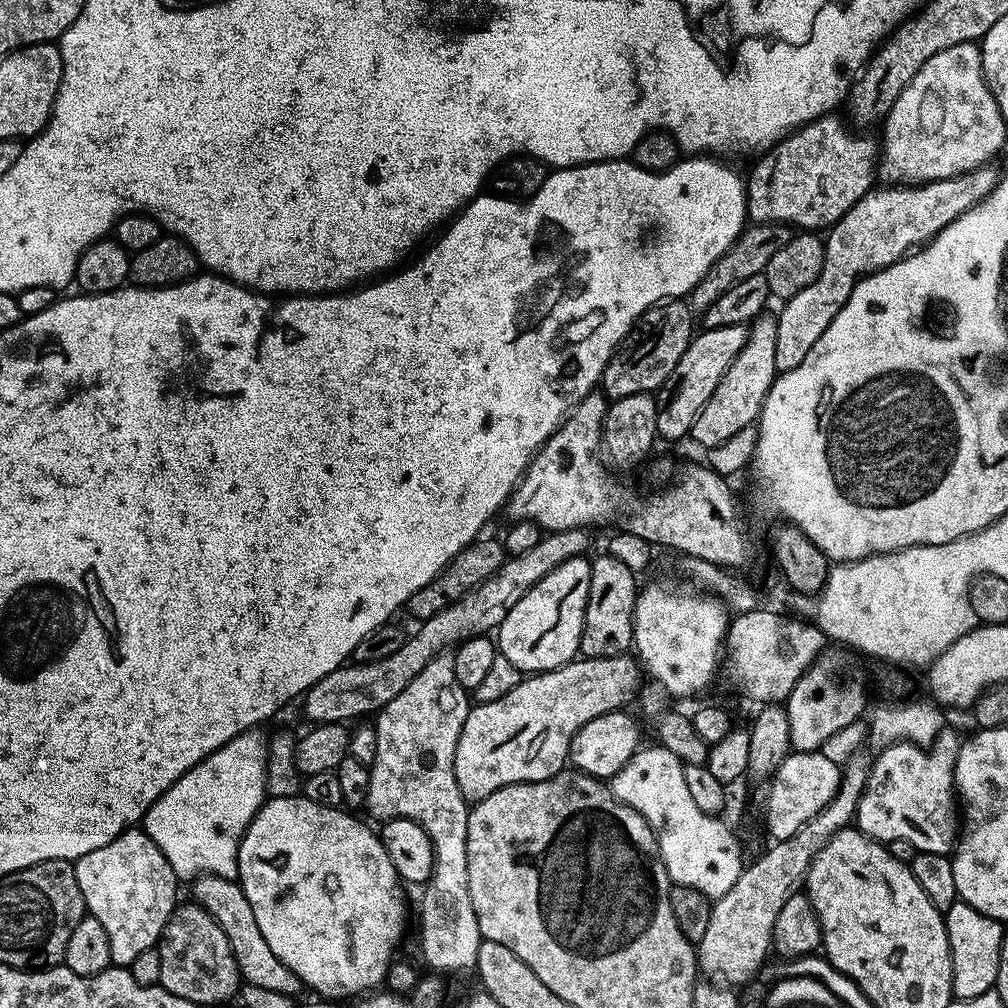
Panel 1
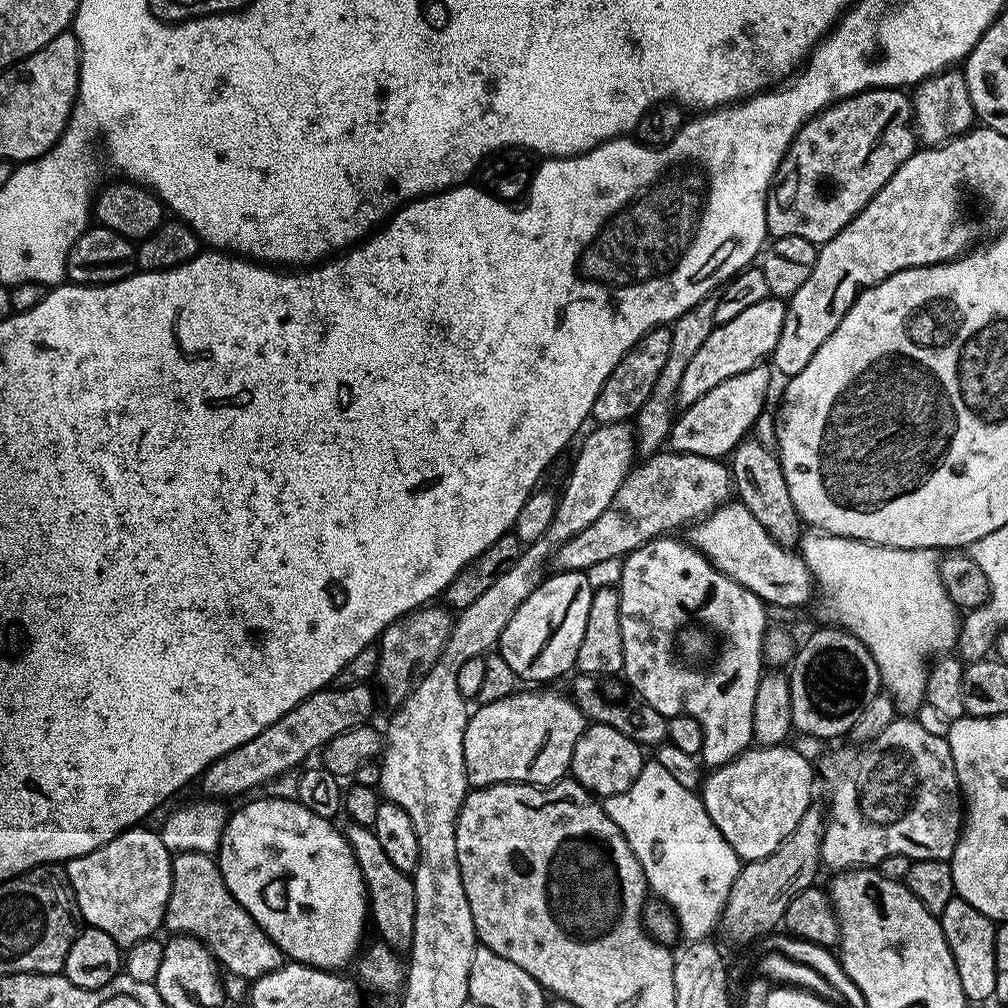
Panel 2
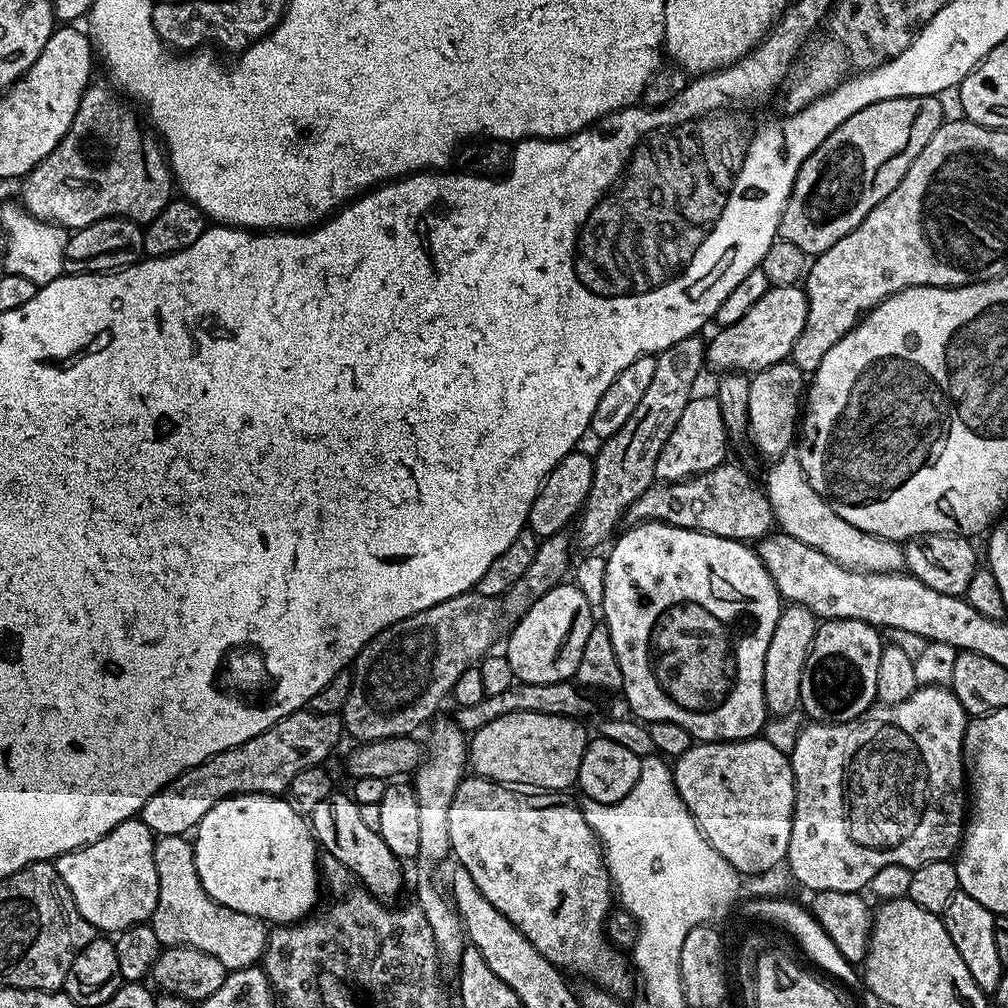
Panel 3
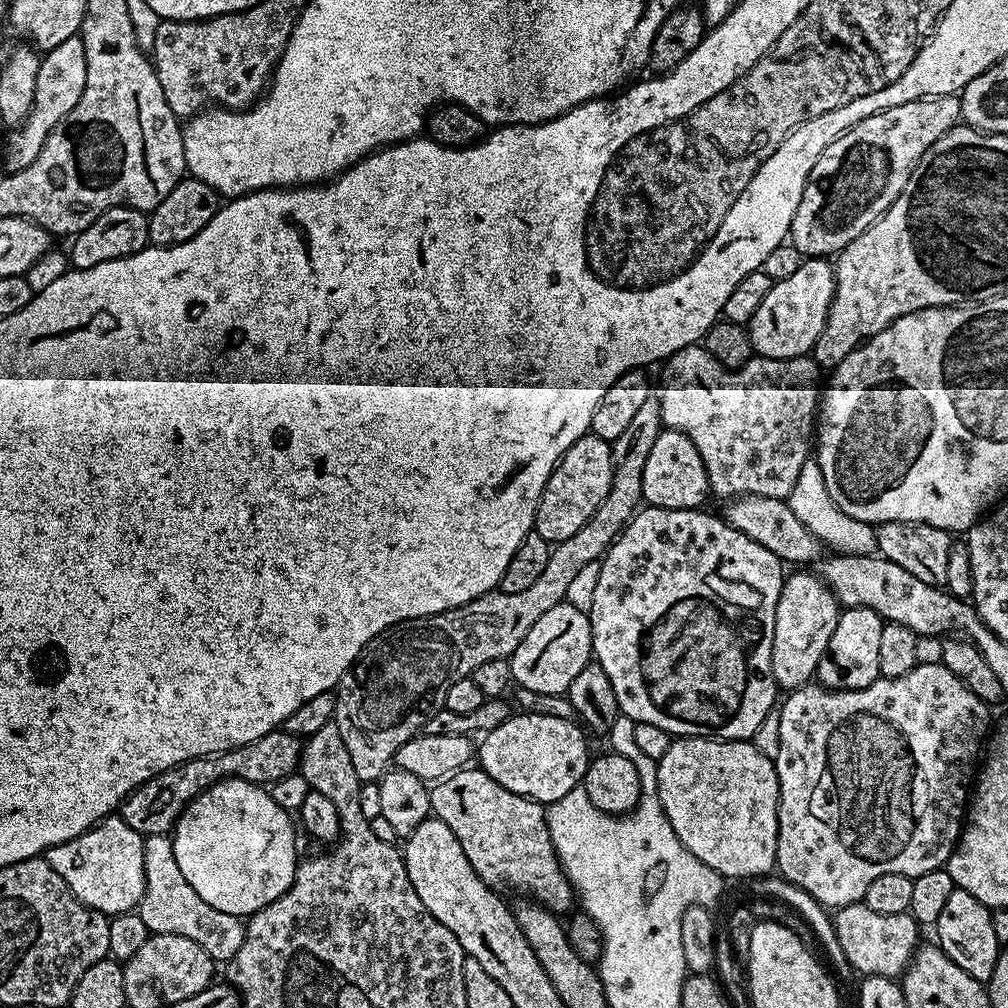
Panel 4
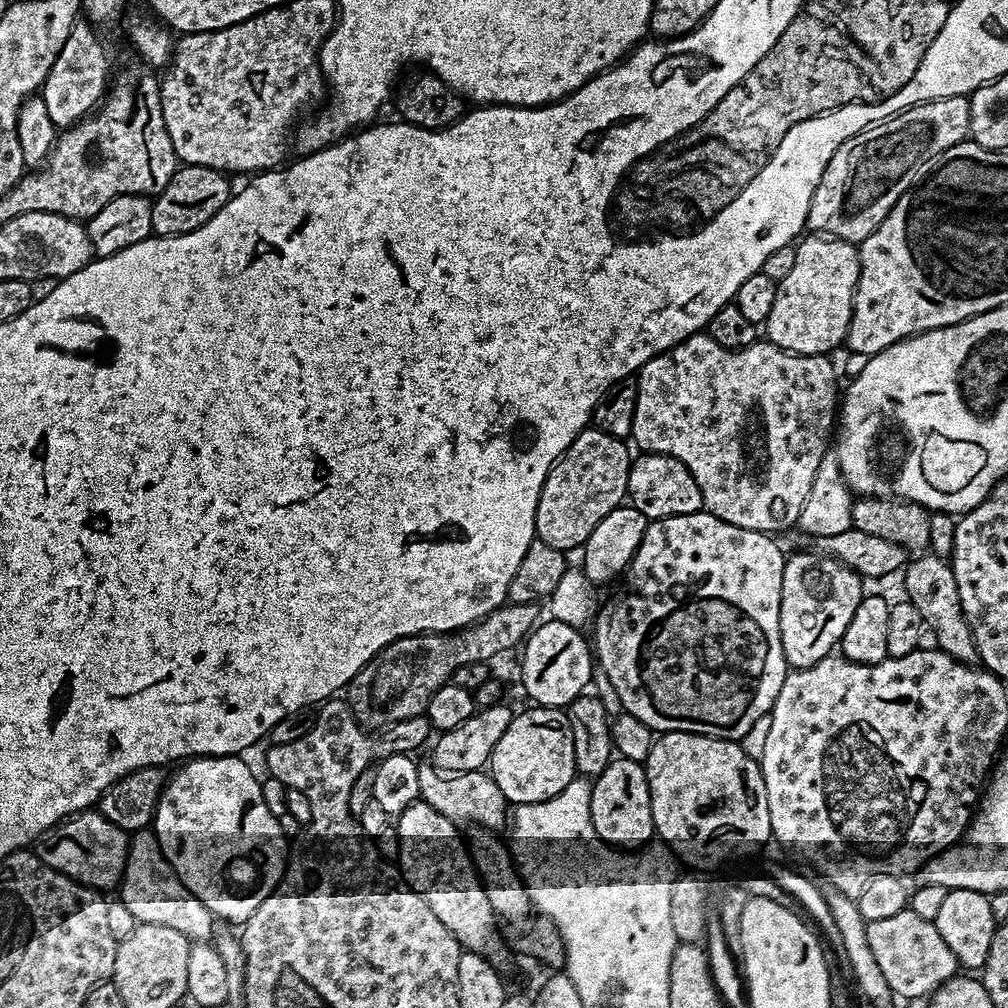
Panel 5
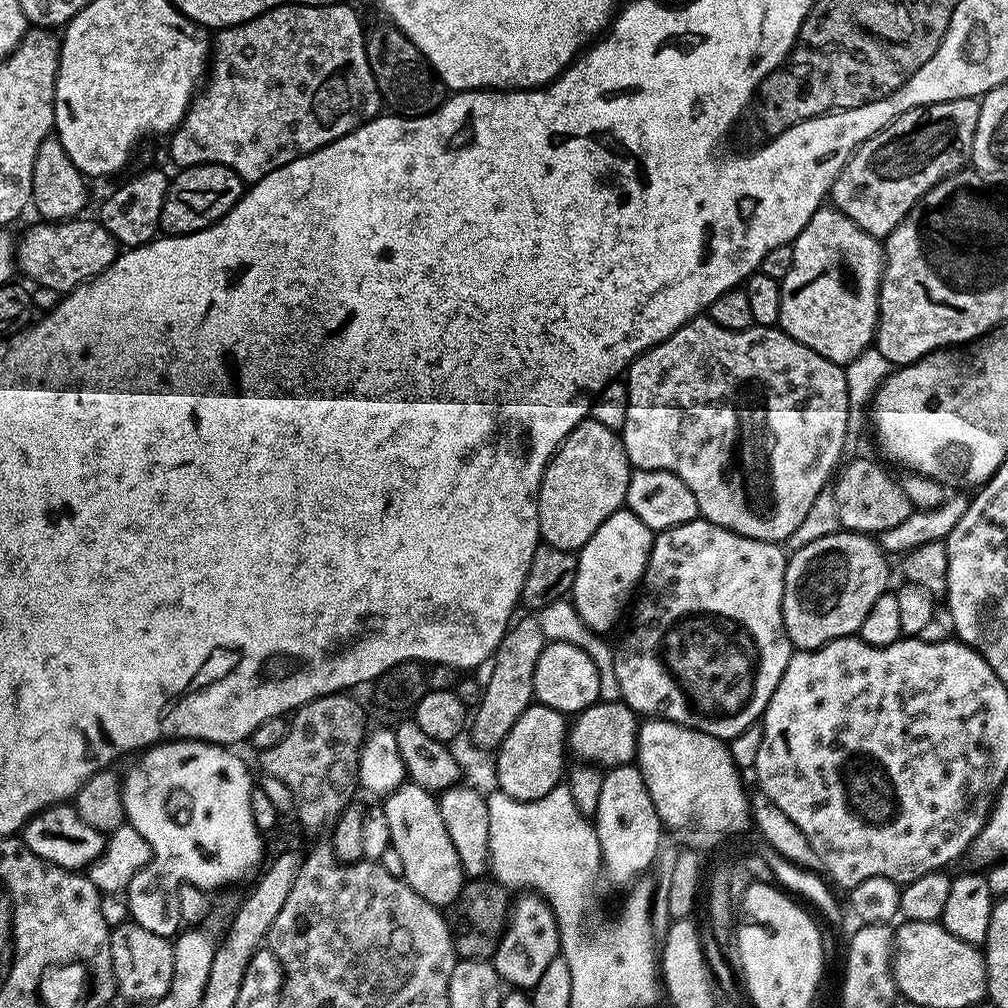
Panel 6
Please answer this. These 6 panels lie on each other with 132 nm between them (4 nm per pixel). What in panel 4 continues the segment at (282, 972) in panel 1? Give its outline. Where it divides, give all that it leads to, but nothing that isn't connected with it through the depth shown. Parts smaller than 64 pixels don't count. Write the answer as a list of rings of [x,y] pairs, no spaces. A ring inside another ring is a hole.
[[[167,835],[144,837],[144,873],[146,874],[146,886],[140,899],[138,914],[142,922],[146,922],[149,933],[182,934],[182,938],[190,938],[190,942],[198,942],[198,946],[202,946],[202,950],[206,950],[206,954],[210,954],[213,961],[232,961],[244,941],[245,921],[234,914],[214,910],[214,906],[198,898],[198,890],[194,890],[194,886],[186,882],[182,870],[178,870],[178,860],[174,858],[174,846]]]

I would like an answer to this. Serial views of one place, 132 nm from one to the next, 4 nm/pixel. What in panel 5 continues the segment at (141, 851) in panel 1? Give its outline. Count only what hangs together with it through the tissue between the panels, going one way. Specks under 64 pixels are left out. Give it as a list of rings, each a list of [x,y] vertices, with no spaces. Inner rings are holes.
[[[85,810],[77,812],[75,816],[59,823],[56,827],[45,832],[39,840],[35,841],[34,851],[36,857],[46,866],[66,874],[70,879],[86,884],[89,888],[105,890],[104,888],[115,889],[120,883],[120,877],[124,874],[124,864],[128,861],[129,837],[114,822],[110,822],[99,811]]]

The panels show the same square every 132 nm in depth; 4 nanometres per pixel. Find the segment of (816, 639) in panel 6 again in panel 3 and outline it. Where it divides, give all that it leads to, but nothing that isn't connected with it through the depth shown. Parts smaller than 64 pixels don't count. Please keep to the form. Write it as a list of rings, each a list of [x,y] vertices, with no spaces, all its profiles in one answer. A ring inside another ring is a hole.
[[[800,604],[781,607],[778,626],[774,626],[774,634],[770,634],[770,646],[766,646],[766,662],[762,666],[764,701],[773,717],[786,715],[800,708],[802,670],[806,666],[817,627],[818,618],[809,608]]]

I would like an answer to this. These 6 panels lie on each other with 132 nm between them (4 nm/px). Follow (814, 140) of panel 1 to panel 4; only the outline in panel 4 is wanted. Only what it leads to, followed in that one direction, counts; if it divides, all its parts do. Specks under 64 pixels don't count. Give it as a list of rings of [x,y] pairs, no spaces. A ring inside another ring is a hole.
[[[959,95],[923,96],[922,99],[915,100],[914,102],[902,102],[902,106],[890,106],[886,110],[876,112],[872,116],[867,116],[865,120],[855,124],[853,128],[846,129],[834,142],[830,142],[830,146],[826,146],[822,150],[818,162],[814,162],[814,166],[806,178],[806,186],[802,190],[802,202],[798,202],[798,210],[794,210],[790,243],[806,258],[828,258],[833,254],[840,253],[847,244],[854,242],[854,238],[858,238],[858,234],[862,234],[862,230],[866,230],[890,207],[898,198],[898,194],[902,194],[902,190],[906,186],[906,182],[910,178],[914,166],[918,166],[918,162],[922,158],[922,154],[926,154],[926,150],[930,150],[930,146],[934,146],[934,142],[938,142],[938,138],[942,138],[950,129],[957,127],[961,123],[961,120]]]

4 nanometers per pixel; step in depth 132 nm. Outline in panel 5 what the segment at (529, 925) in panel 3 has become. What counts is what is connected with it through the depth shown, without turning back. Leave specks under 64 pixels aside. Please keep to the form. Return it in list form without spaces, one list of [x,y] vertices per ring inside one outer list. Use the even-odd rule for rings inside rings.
[[[421,763],[418,767],[418,786],[420,800],[434,806],[442,818],[457,826],[475,826],[500,830],[510,820],[510,805],[508,799],[498,790],[498,782],[494,782],[487,771],[457,772],[441,774],[431,763]]]

